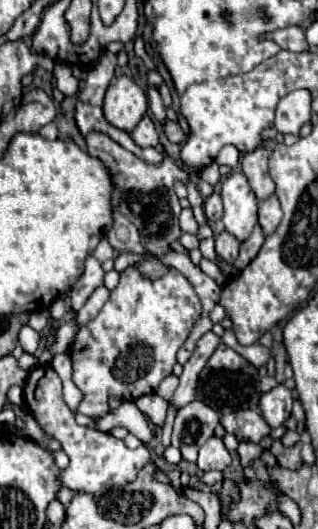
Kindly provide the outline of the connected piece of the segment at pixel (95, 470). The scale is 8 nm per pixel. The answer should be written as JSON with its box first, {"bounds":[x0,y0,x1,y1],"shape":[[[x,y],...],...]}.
{"bounds":[23,365,151,493],"shape":[[[37,365],[35,369],[29,371],[27,383],[23,387],[23,399],[25,399],[25,405],[31,409],[33,417],[37,419],[37,423],[41,425],[41,429],[47,435],[55,437],[71,459],[69,467],[61,471],[63,487],[69,487],[77,493],[79,491],[97,493],[103,489],[111,489],[115,485],[125,485],[135,481],[137,473],[151,461],[151,453],[145,445],[131,451],[125,447],[121,439],[113,437],[111,433],[77,425],[73,411],[63,401],[59,375],[55,373],[55,369],[51,369],[51,365]]]}

